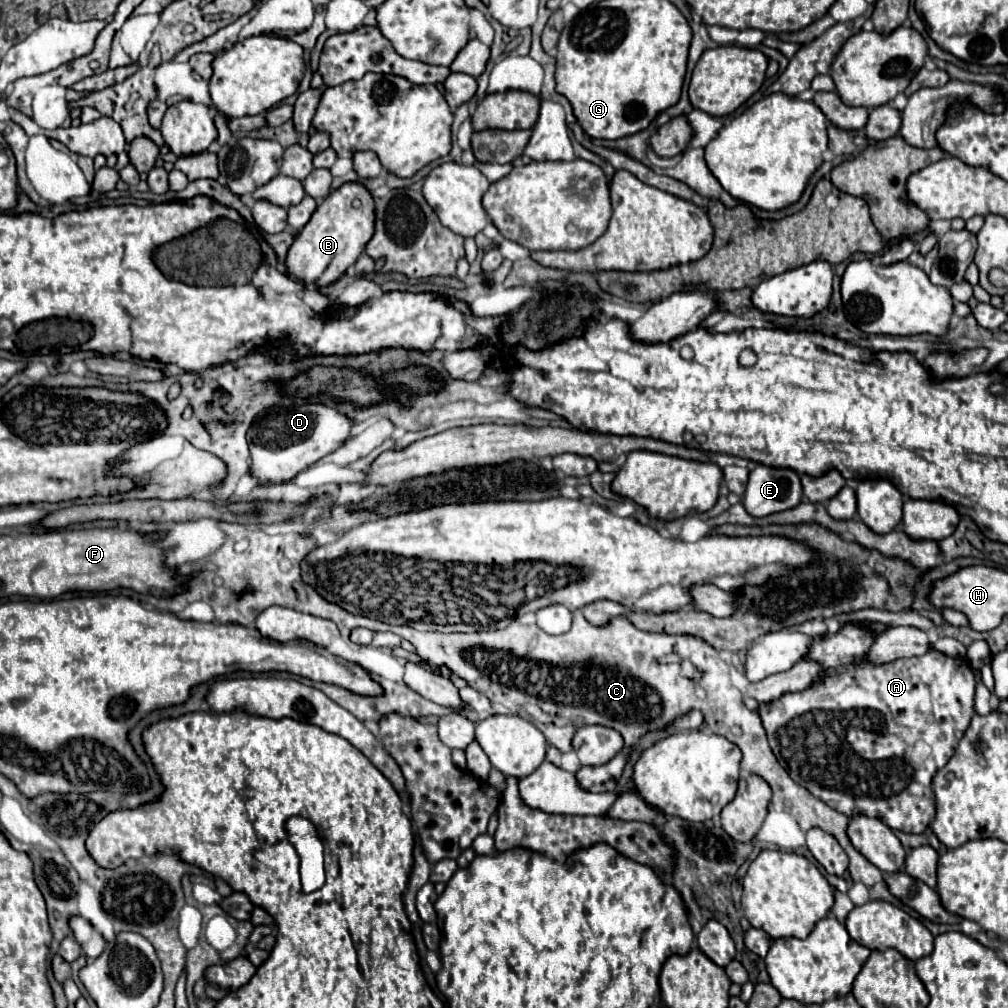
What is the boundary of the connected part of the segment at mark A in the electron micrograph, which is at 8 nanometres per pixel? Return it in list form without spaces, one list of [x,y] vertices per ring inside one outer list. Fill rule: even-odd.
[[[851,625],[823,639],[815,639],[809,657],[821,661],[831,677],[807,691],[785,693],[777,701],[761,705],[759,715],[781,767],[817,799],[847,817],[877,817],[891,829],[923,833],[935,815],[931,789],[933,775],[953,757],[961,735],[965,735],[975,715],[975,673],[965,659],[949,657],[939,651],[927,651],[925,655],[911,659],[897,659],[887,665],[865,665],[861,659],[871,643],[873,633],[867,627]],[[917,741],[931,747],[931,755],[921,763],[913,759],[913,747]]]

